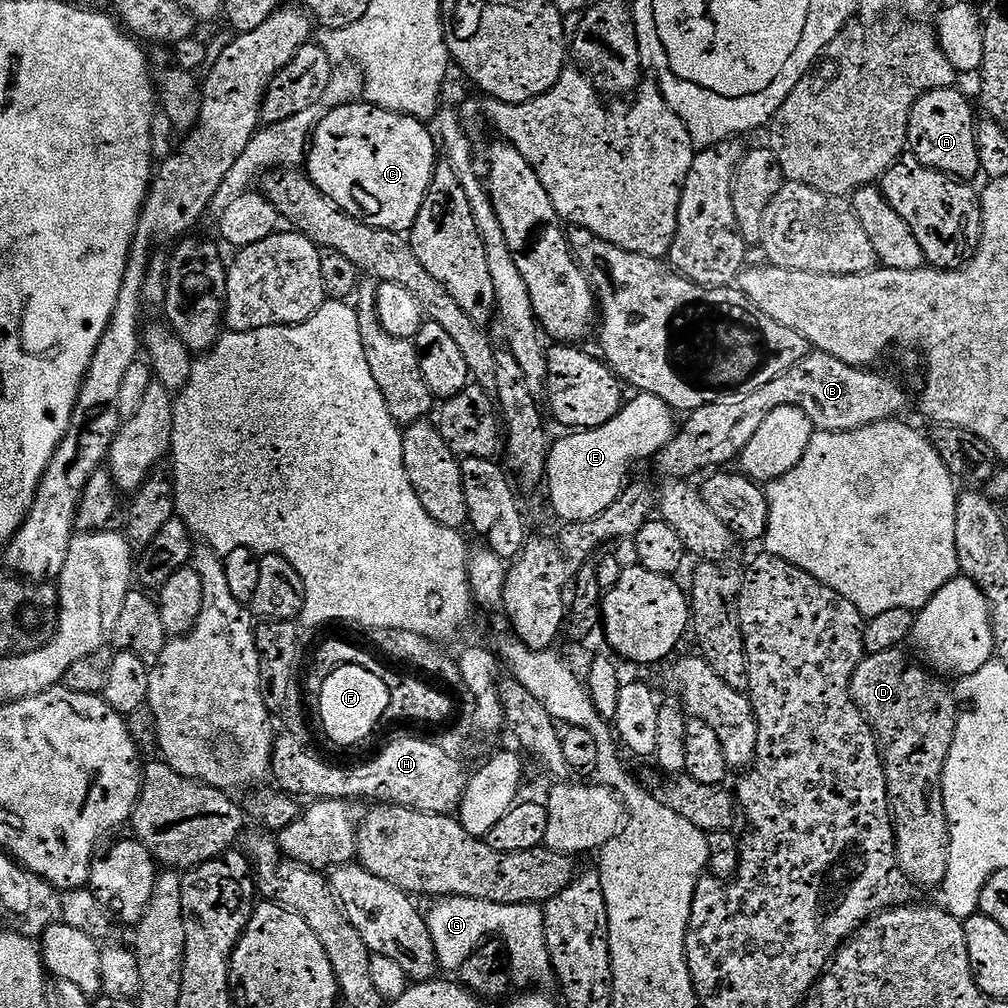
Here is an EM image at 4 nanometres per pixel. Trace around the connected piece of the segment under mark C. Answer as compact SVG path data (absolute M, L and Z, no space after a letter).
M349 102L342 106L330 110L316 124L316 130L312 133L310 147L306 157L306 175L319 192L326 194L326 198L330 198L341 208L348 216L353 216L358 222L362 222L371 228L381 228L382 230L390 230L391 232L399 232L401 234L411 233L414 222L418 218L418 210L422 210L422 202L426 198L428 188L432 185L432 176L436 173L436 165L438 163L438 140L430 131L429 125L422 120L416 120L412 116L403 116L397 112L390 110L382 110L375 108L373 104L367 102Z

